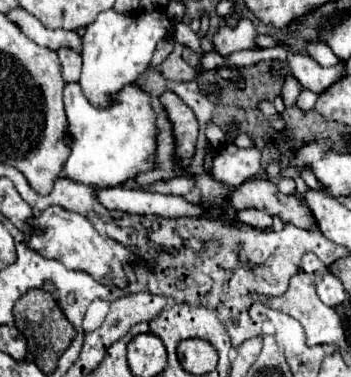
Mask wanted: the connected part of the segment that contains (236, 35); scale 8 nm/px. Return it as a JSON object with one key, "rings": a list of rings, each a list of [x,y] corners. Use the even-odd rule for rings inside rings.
{"rings":[[[239,19],[235,27],[223,25],[219,33],[213,37],[215,51],[221,55],[231,55],[241,49],[261,49],[255,41],[257,29],[249,19]]]}

